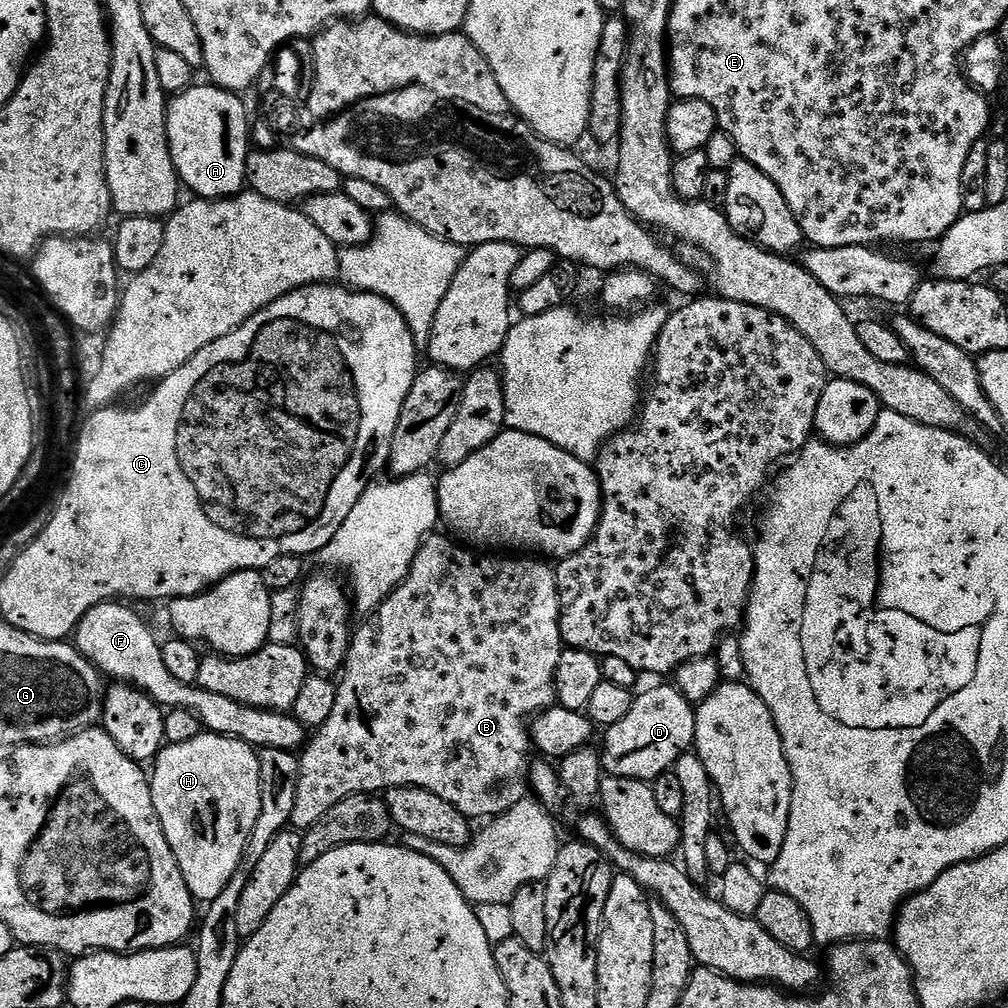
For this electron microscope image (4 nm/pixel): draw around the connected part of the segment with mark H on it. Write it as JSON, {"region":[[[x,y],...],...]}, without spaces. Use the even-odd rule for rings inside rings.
{"region":[[[207,730],[190,738],[190,742],[168,744],[154,761],[156,769],[151,769],[150,772],[154,810],[158,810],[166,842],[170,842],[170,850],[174,850],[174,858],[178,858],[178,866],[186,878],[186,886],[197,901],[207,902],[218,898],[218,894],[226,890],[226,882],[234,878],[234,870],[238,870],[242,862],[248,839],[254,830],[254,822],[258,822],[259,765],[257,749],[252,745]]]}

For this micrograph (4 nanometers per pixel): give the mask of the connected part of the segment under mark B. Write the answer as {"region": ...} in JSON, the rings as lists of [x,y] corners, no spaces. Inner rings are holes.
{"region":[[[433,534],[425,538],[411,570],[408,571],[408,577],[365,619],[368,621],[361,628],[357,627],[353,631],[352,640],[348,643],[348,656],[342,669],[344,681],[339,681],[338,699],[334,701],[334,714],[326,718],[321,728],[315,729],[313,736],[316,737],[313,740],[311,737],[299,753],[300,777],[298,798],[294,801],[292,815],[293,829],[306,830],[314,826],[314,822],[321,820],[329,810],[334,810],[334,806],[338,806],[342,798],[350,798],[359,792],[384,794],[390,788],[430,790],[438,794],[438,798],[450,802],[454,810],[469,818],[495,818],[510,810],[510,806],[518,806],[518,802],[522,802],[529,795],[528,755],[533,755],[534,752],[530,721],[556,704],[554,674],[558,670],[558,658],[566,647],[560,636],[560,599],[556,585],[556,569],[551,563],[540,558],[521,558],[516,554],[485,554],[457,542],[451,535],[448,536]]]}

